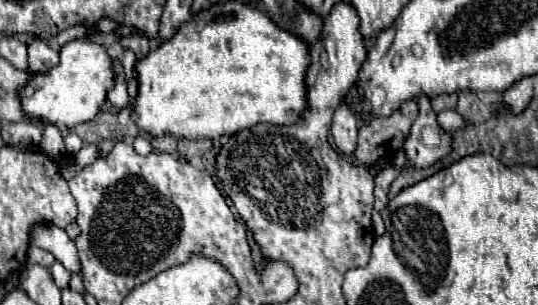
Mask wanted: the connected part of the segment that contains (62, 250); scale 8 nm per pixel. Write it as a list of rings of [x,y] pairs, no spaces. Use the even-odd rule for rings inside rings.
[[[36,224],[30,234],[30,242],[38,248],[44,248],[54,254],[58,262],[64,264],[66,270],[70,272],[80,272],[80,260],[78,260],[78,250],[74,242],[68,238],[68,234],[54,226],[54,224]]]

